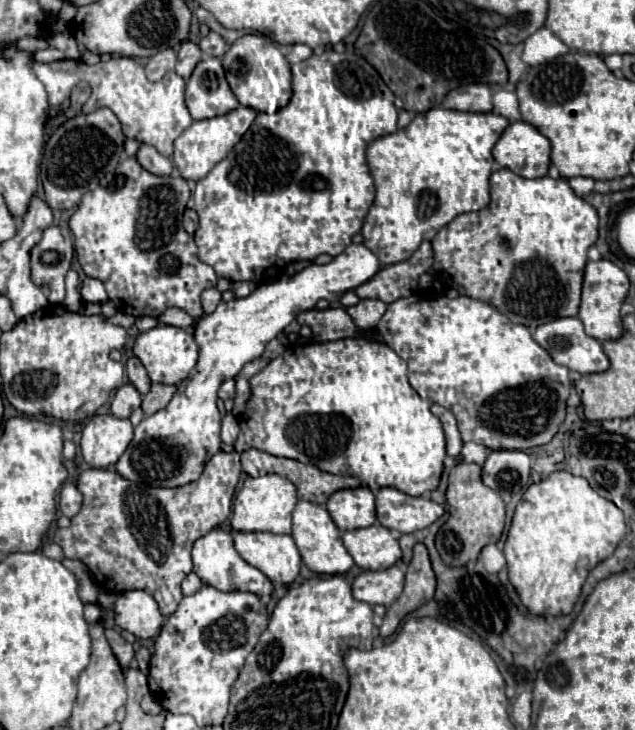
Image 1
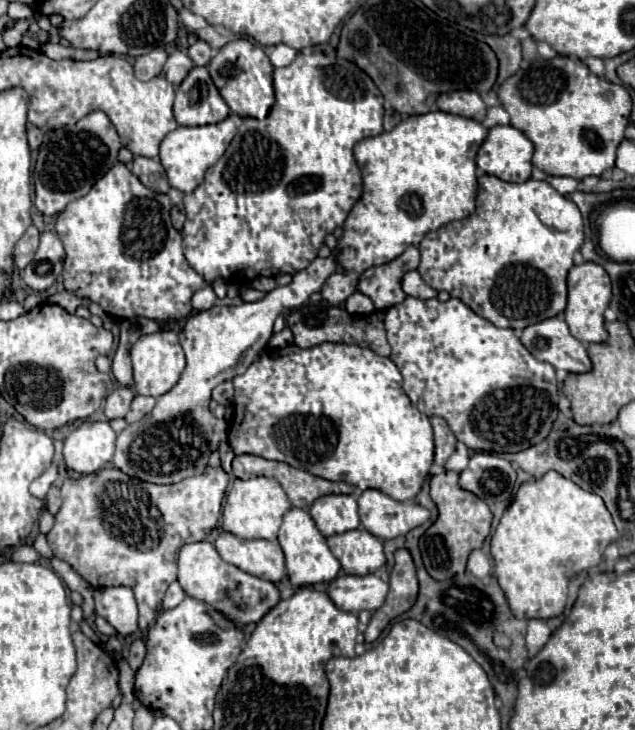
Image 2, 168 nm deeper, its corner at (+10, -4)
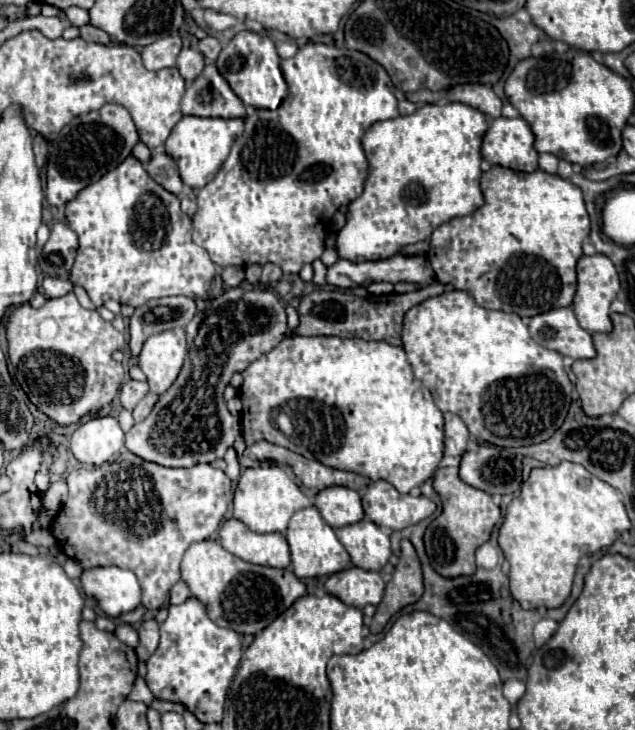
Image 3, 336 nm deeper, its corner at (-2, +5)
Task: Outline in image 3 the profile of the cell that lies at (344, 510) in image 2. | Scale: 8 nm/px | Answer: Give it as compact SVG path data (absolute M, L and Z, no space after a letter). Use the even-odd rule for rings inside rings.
M344 486L324 488L322 492L318 492L314 506L318 508L324 522L332 528L356 524L364 518L360 494Z

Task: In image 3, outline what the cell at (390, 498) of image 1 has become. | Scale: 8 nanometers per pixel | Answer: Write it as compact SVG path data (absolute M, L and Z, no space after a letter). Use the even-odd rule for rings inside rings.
M376 480L372 482L366 492L362 494L362 508L364 508L364 514L376 522L376 526L380 528L390 528L390 530L402 530L406 526L412 526L412 524L418 524L420 520L428 518L434 510L436 510L436 504L424 496L410 496L410 494L400 494L390 482L386 480Z

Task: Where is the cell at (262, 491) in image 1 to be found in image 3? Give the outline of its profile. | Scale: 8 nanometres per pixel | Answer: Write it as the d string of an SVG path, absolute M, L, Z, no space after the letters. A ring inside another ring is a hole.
M278 466L246 468L234 492L234 518L242 520L252 532L258 532L258 534L286 532L292 514L310 504L312 502L302 494L302 490Z

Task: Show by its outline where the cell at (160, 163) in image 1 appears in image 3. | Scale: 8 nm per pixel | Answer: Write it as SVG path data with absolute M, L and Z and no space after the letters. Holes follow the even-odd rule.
M154 154L152 160L146 166L148 174L152 174L152 178L156 178L156 182L160 182L160 186L164 186L168 192L180 196L184 190L184 184L180 180L176 162L168 156L168 154Z

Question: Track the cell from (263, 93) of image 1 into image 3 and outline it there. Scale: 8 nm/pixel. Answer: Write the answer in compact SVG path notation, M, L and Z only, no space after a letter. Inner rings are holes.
M248 30L238 32L230 40L230 44L222 48L222 52L216 60L216 68L224 76L224 80L230 84L234 94L246 106L276 110L288 92L286 80L280 70L280 58L278 58L276 46L268 36L260 36L260 34L254 34Z

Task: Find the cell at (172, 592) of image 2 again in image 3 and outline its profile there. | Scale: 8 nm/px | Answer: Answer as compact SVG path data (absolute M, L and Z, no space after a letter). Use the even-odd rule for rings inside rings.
M182 580L172 586L172 590L170 590L170 604L182 604L188 598L190 598L190 590L188 590L188 586Z

